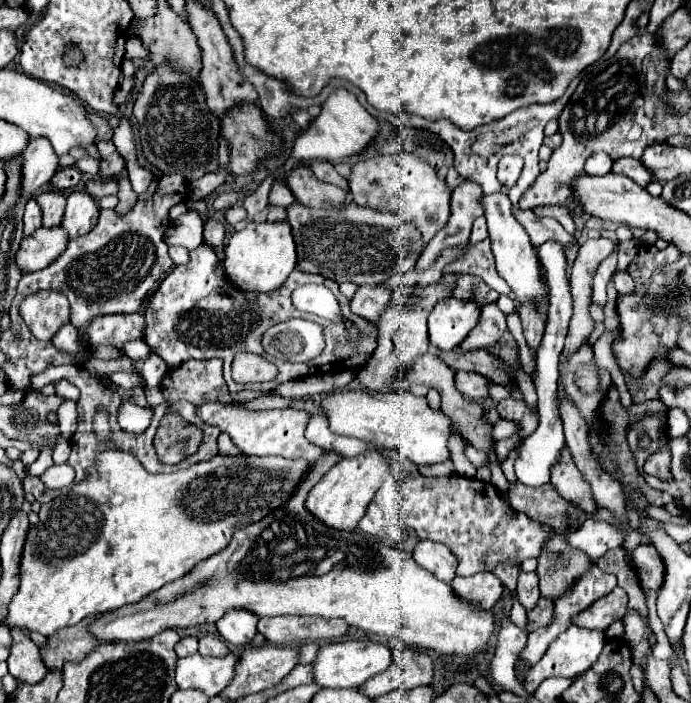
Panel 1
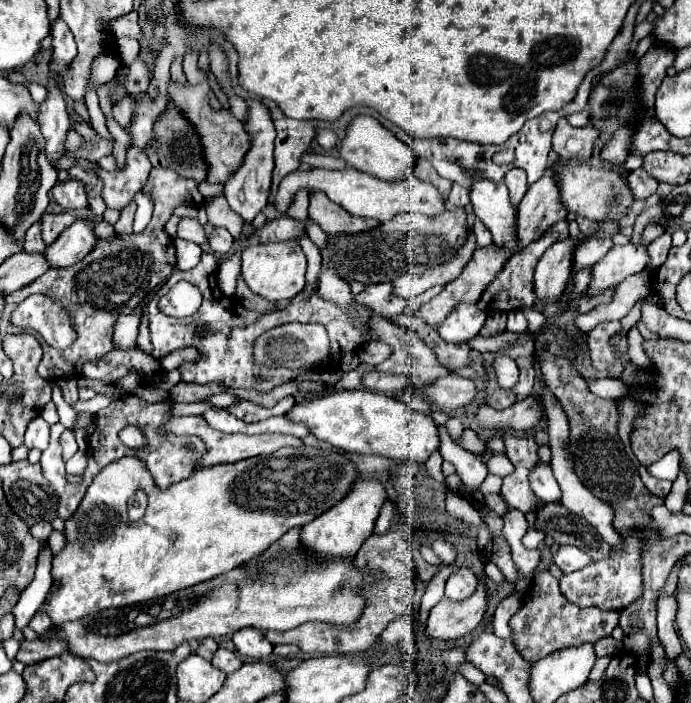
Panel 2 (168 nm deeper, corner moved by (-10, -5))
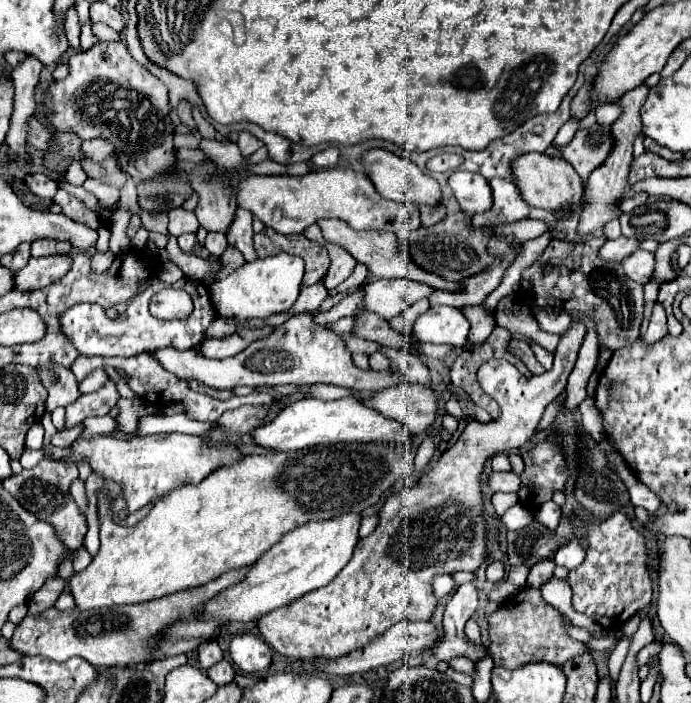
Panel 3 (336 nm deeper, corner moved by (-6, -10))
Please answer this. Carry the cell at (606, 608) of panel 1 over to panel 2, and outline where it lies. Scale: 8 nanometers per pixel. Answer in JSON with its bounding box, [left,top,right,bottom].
[512,572,618,662]

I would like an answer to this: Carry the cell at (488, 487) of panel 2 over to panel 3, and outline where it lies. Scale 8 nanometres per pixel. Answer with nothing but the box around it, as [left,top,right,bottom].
[491,492,519,518]

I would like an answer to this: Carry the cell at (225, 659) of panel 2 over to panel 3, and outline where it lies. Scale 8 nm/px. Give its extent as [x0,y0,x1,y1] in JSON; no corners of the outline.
[206,659,234,685]

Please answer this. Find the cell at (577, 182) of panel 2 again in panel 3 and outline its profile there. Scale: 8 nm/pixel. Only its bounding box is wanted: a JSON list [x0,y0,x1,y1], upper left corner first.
[512,153,582,213]

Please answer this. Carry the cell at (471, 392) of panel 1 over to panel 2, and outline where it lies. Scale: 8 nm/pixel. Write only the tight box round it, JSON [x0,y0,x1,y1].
[420,374,476,410]

